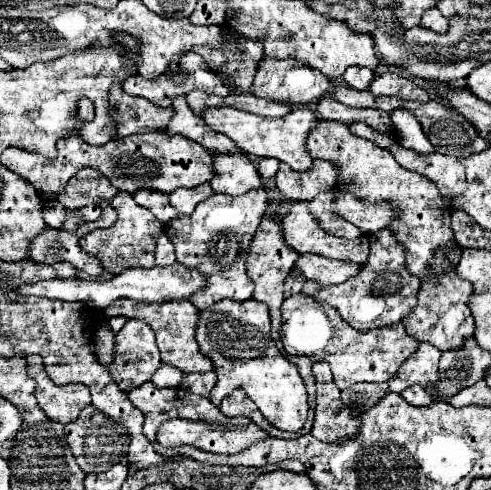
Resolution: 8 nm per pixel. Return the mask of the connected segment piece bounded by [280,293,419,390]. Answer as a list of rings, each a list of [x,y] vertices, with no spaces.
[[[301,293],[294,294],[283,302],[281,314],[284,323],[281,326],[280,338],[285,352],[319,356],[329,362],[335,384],[341,390],[357,382],[387,382],[419,346],[419,340],[409,336],[401,322],[385,328],[359,332],[347,322],[343,322],[341,326],[341,318],[331,306],[317,306],[311,296]]]

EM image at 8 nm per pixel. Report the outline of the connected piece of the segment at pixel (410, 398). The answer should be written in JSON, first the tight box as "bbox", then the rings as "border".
{"bbox":[401,386,433,406],"border":[[[409,386],[407,390],[403,390],[403,394],[401,394],[409,404],[413,404],[413,406],[425,406],[425,404],[431,404],[433,400],[427,396],[427,392],[423,390],[423,386]]]}

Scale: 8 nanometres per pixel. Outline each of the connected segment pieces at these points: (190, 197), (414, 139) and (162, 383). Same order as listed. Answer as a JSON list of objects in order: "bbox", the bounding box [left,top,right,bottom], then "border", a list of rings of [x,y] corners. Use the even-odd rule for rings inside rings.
[{"bbox":[169,182,213,214],"border":[[[205,182],[203,186],[195,186],[195,188],[179,188],[173,190],[169,194],[169,202],[171,206],[179,212],[179,214],[191,214],[195,210],[195,206],[203,200],[207,200],[213,194],[211,186]]]},{"bbox":[391,108,429,154],"border":[[[403,108],[391,110],[391,122],[397,130],[397,140],[401,146],[411,148],[419,154],[427,154],[427,142],[429,140],[425,136],[423,128],[419,126],[419,120],[413,112],[403,110]]]},{"bbox":[151,362,183,388],"border":[[[163,362],[159,366],[159,370],[151,376],[151,382],[159,388],[169,388],[169,386],[179,386],[181,384],[181,378],[183,378],[183,372],[179,368],[175,368],[173,364],[167,364]]]}]

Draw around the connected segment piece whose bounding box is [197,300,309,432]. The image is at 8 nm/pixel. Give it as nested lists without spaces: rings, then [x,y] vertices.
[[[221,300],[215,306],[199,312],[197,342],[201,352],[215,362],[217,384],[211,390],[211,402],[221,404],[225,396],[235,390],[247,390],[249,398],[255,398],[261,414],[277,428],[297,432],[307,420],[307,390],[295,364],[279,352],[271,338],[271,318],[265,304],[247,300],[245,304],[235,300]]]

